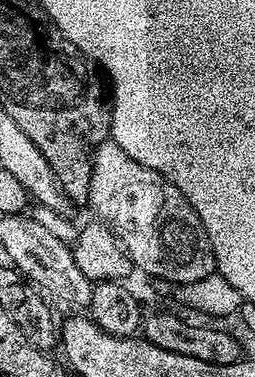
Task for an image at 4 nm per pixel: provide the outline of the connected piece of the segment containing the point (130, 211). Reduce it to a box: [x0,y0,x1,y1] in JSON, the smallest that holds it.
[87,139,216,286]

